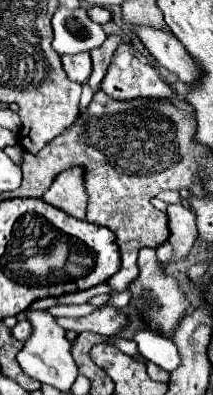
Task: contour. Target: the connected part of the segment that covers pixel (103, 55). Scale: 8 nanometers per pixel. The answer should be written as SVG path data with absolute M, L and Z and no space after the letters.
M111 34L107 40L105 40L105 44L101 44L99 48L95 48L95 50L91 50L91 60L93 60L93 72L91 72L91 76L89 76L89 86L93 88L93 90L99 90L99 82L103 80L103 76L105 76L105 72L107 72L107 68L109 68L109 62L111 62L111 56L113 56L113 52L117 50L117 46L121 44L121 36L119 34Z

